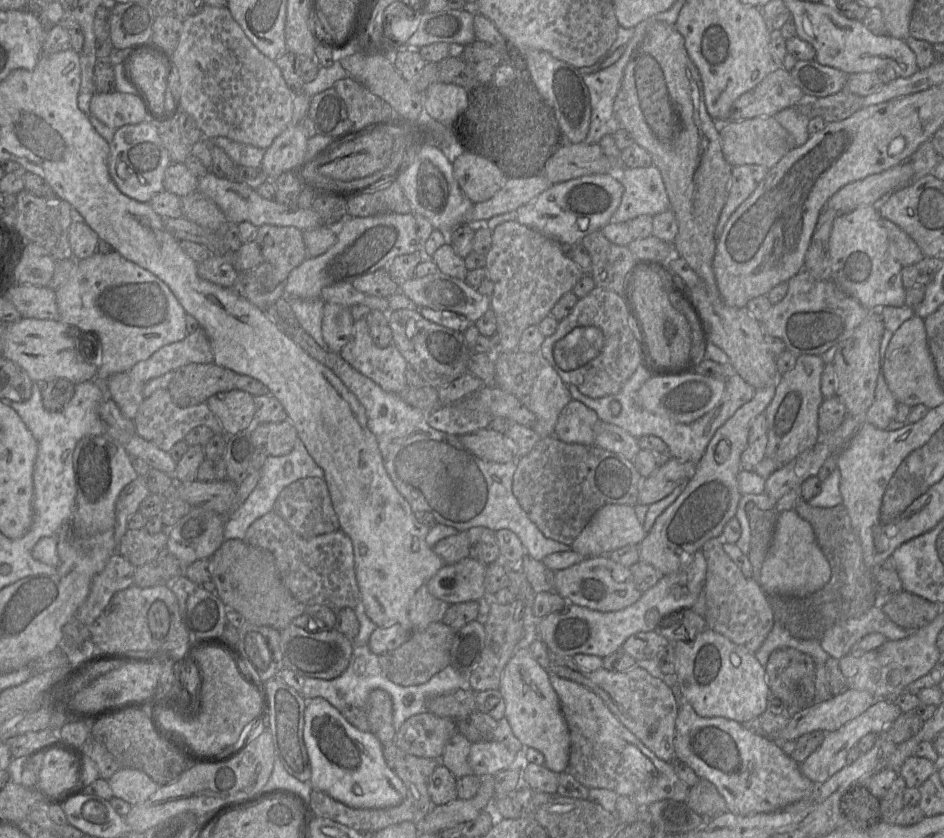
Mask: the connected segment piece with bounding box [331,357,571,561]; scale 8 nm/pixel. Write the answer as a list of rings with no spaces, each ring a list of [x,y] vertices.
[[[341,357],[338,358],[336,367],[331,368],[331,370],[363,405],[368,428],[376,437],[384,467],[397,491],[409,503],[414,513],[430,512],[437,521],[437,524],[430,529],[426,536],[426,543],[430,547],[434,547],[440,540],[456,535],[461,531],[467,531],[476,526],[484,526],[493,531],[511,530],[521,540],[527,555],[537,561],[542,561],[547,555],[555,552],[571,550],[571,546],[545,537],[515,497],[513,477],[518,467],[518,460],[497,463],[480,458],[465,447],[458,436],[432,428],[427,422],[427,413],[409,405],[399,395],[385,392]]]

